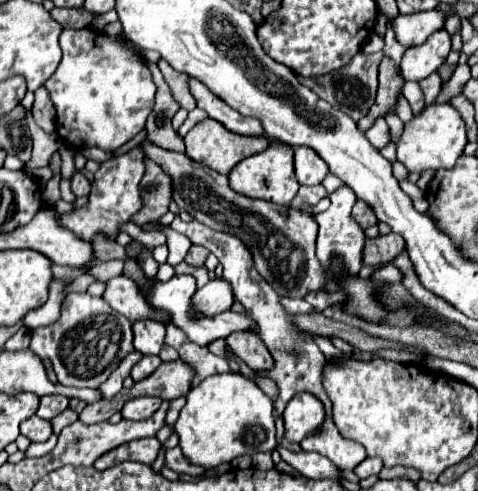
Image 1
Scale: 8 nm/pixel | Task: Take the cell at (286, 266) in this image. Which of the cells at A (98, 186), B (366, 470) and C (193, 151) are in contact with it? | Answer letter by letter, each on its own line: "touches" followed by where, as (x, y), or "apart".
A: touches (143, 150)
B: apart
C: touches (205, 164)

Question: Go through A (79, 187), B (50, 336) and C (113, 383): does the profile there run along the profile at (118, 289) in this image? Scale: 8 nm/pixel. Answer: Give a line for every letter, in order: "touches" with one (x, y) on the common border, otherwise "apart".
A: apart
B: touches (109, 306)
C: apart

